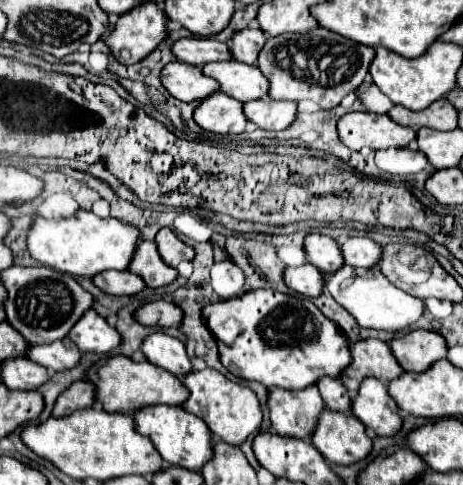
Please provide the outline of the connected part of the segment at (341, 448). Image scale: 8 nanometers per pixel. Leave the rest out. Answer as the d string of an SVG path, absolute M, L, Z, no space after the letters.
M324 409L310 435L314 447L332 465L352 465L372 449L372 439L352 413Z

